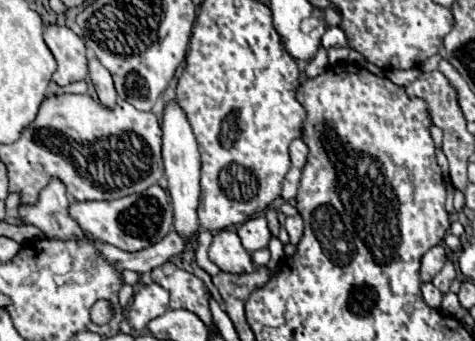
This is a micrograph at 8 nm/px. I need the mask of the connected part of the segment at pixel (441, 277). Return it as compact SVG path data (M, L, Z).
M446 260L446 266L434 276L434 280L432 280L432 284L442 292L442 294L446 294L448 292L448 288L450 288L450 282L456 278L456 272L454 272L454 266L452 266L452 262L450 260Z

